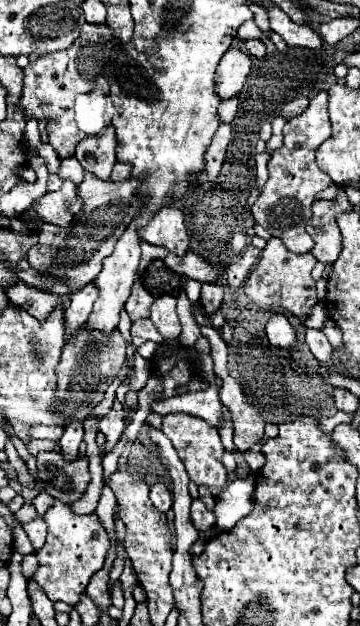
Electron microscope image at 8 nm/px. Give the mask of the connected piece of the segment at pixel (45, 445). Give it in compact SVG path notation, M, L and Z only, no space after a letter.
M46 439L32 440L26 445L26 448L28 452L34 457L36 457L40 451L60 452L59 442L54 442L52 440Z

